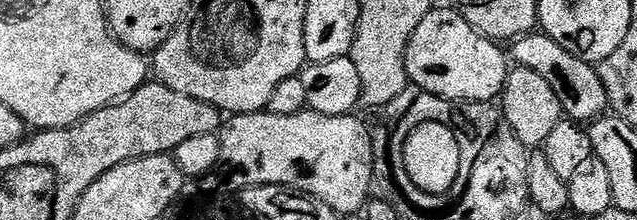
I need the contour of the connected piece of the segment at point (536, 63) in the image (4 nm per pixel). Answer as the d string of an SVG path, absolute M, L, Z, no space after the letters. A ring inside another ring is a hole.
M533 31L523 37L517 37L510 45L510 57L519 68L535 71L554 87L554 95L558 95L560 106L564 108L564 117L577 123L591 123L597 117L605 116L609 108L606 87L602 87L602 79L597 66L578 59L566 51L554 39L550 39L542 31Z

